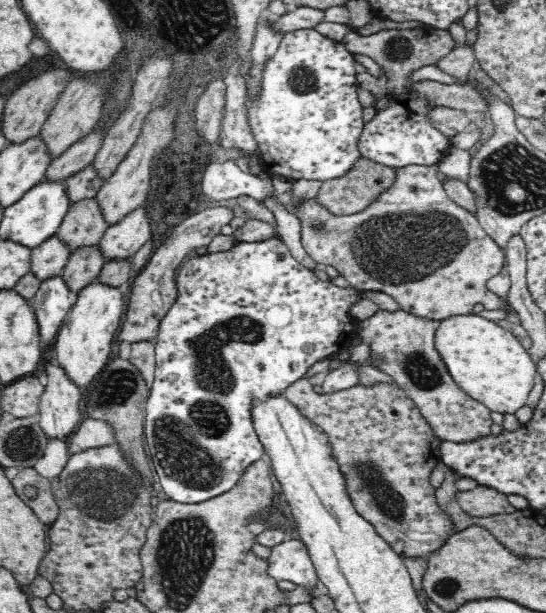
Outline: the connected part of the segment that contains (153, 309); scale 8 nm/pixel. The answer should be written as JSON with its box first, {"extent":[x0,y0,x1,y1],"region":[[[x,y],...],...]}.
{"extent":[118,206,234,344],"region":[[[222,206],[202,210],[194,213],[173,228],[173,231],[148,260],[146,267],[134,277],[131,282],[132,294],[128,300],[126,318],[122,322],[122,331],[118,334],[118,341],[130,344],[151,342],[157,338],[161,320],[170,312],[178,300],[178,285],[176,285],[176,269],[183,264],[188,250],[192,247],[207,245],[210,237],[219,235],[221,228],[226,226],[234,214]]]}

